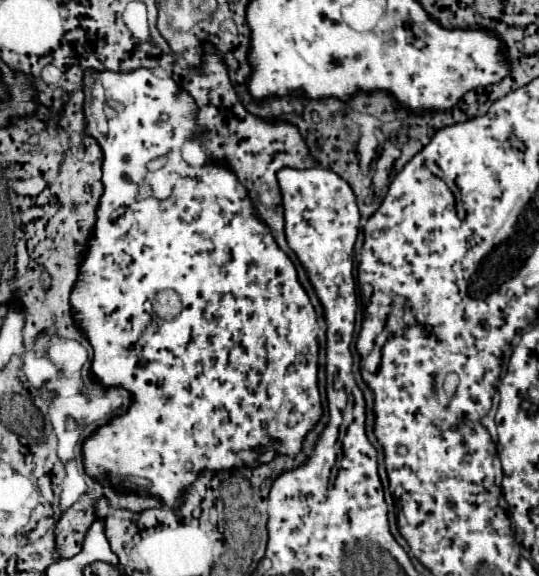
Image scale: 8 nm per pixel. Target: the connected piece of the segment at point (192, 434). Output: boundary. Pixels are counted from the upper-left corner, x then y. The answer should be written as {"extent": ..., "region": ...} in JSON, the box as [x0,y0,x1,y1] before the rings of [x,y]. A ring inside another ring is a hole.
{"extent":[69,69,323,509],"region":[[[135,69],[129,73],[117,73],[117,71],[99,71],[99,79],[103,81],[107,103],[115,101],[115,105],[105,105],[105,115],[109,123],[109,135],[95,137],[101,151],[103,151],[103,163],[101,163],[101,185],[103,195],[99,197],[97,209],[95,209],[95,225],[87,237],[87,247],[79,253],[79,265],[77,265],[77,281],[73,285],[73,291],[69,295],[71,305],[71,317],[77,329],[83,333],[83,337],[89,339],[93,347],[93,359],[89,369],[89,379],[101,387],[123,387],[131,395],[131,405],[125,413],[111,417],[105,425],[99,425],[89,437],[85,437],[81,451],[83,451],[83,465],[85,473],[99,481],[101,485],[115,489],[117,493],[123,491],[123,487],[131,487],[137,495],[151,495],[163,501],[163,507],[175,509],[181,503],[181,497],[187,493],[187,487],[199,479],[203,471],[231,471],[235,467],[259,467],[263,463],[273,461],[277,455],[297,455],[303,449],[305,437],[309,431],[315,429],[315,425],[323,417],[323,407],[319,399],[317,389],[317,355],[319,355],[319,323],[315,309],[311,305],[311,299],[303,285],[299,283],[297,269],[293,261],[279,249],[275,243],[271,229],[259,215],[255,215],[255,205],[251,203],[251,195],[247,195],[247,189],[239,179],[235,179],[235,173],[225,163],[211,163],[211,157],[205,159],[201,167],[187,165],[181,155],[181,147],[185,143],[197,141],[205,131],[195,123],[195,103],[191,103],[191,97],[183,87],[179,87],[171,77],[159,79],[149,69]],[[167,113],[169,121],[159,123],[159,115]],[[167,159],[167,169],[149,169],[151,161]],[[173,289],[181,297],[181,313],[167,321],[159,317],[151,303],[159,291]],[[135,479],[149,479],[149,487],[145,483],[135,483]]]}

